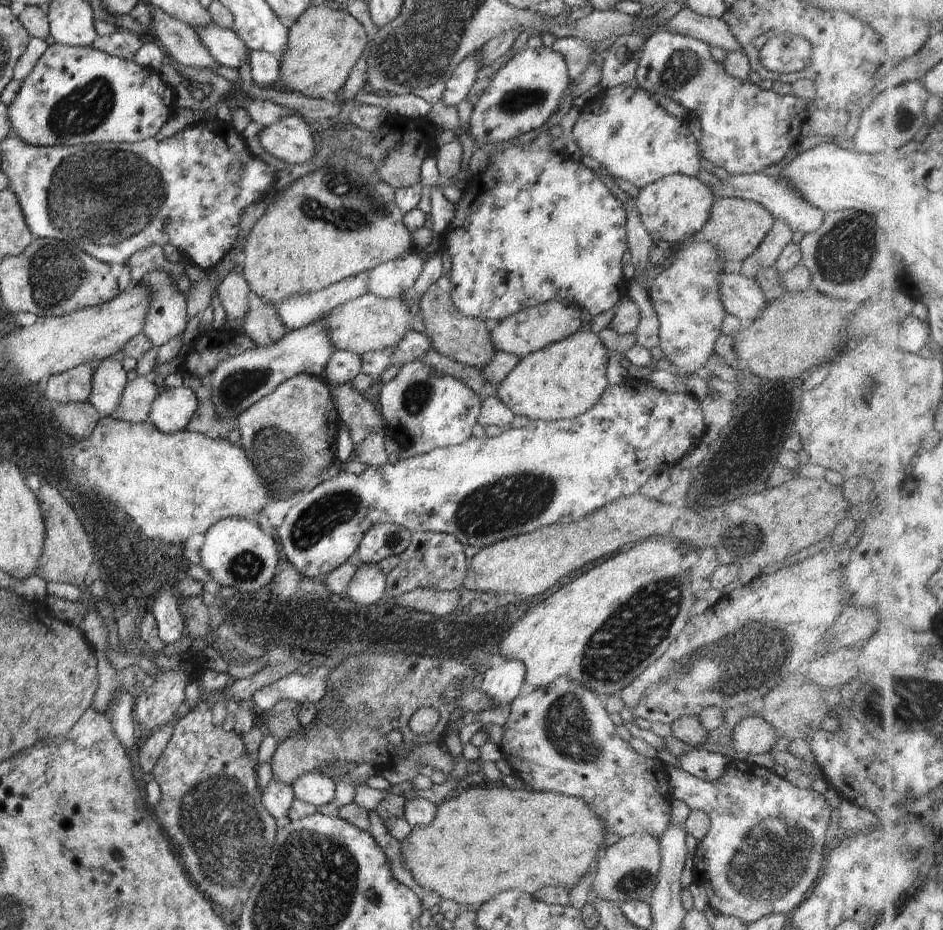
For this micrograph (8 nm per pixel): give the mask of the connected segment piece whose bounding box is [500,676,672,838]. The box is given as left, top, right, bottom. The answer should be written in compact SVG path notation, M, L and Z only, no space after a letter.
M566 676L555 678L526 696L518 695L510 703L511 712L503 725L501 743L504 758L516 777L540 792L558 792L590 802L595 817L603 823L605 834L618 834L620 838L642 831L660 838L671 824L671 792L666 764L658 758L636 753L618 735L599 696Z

